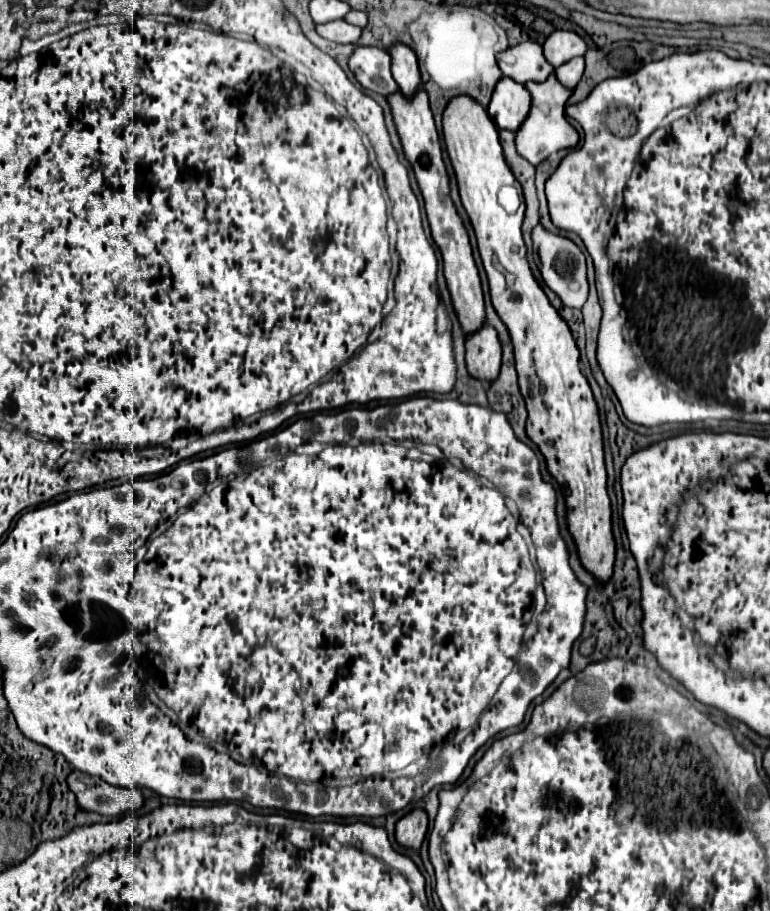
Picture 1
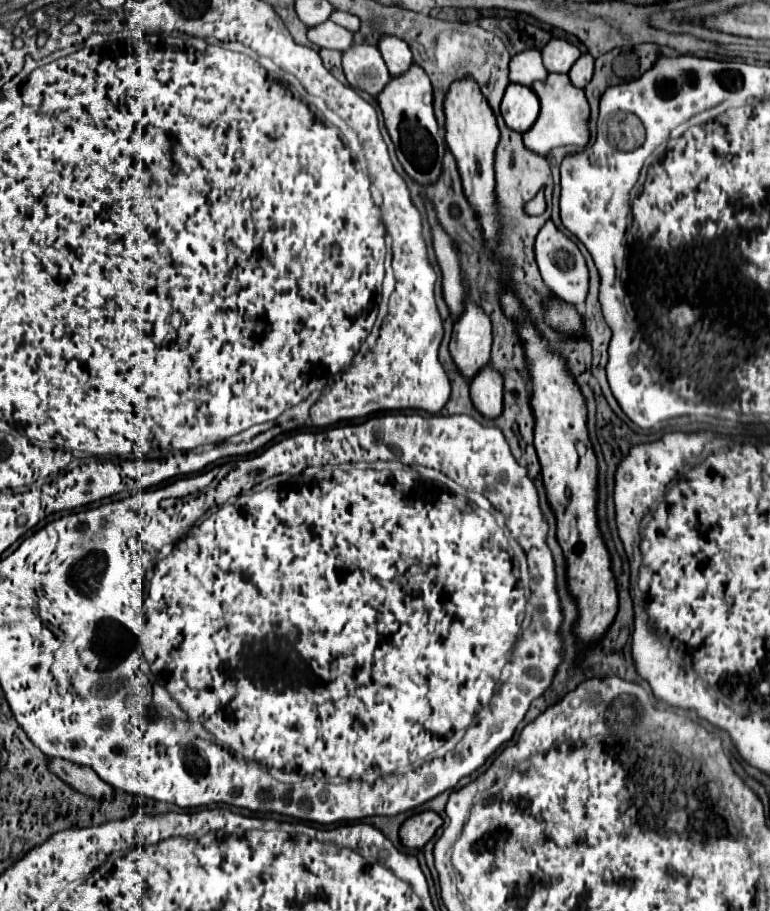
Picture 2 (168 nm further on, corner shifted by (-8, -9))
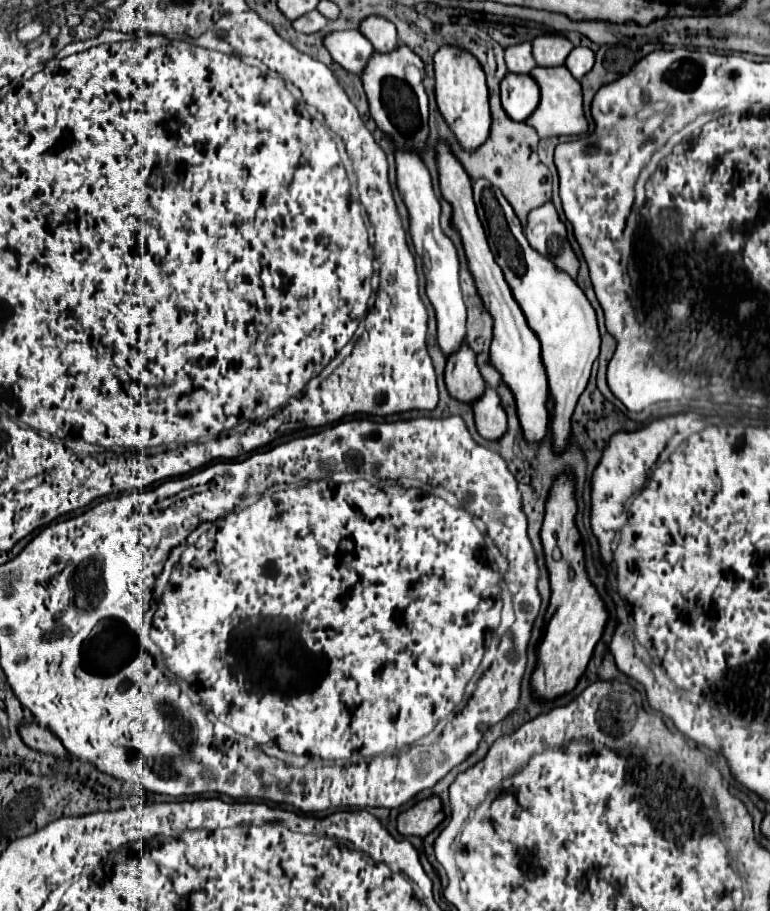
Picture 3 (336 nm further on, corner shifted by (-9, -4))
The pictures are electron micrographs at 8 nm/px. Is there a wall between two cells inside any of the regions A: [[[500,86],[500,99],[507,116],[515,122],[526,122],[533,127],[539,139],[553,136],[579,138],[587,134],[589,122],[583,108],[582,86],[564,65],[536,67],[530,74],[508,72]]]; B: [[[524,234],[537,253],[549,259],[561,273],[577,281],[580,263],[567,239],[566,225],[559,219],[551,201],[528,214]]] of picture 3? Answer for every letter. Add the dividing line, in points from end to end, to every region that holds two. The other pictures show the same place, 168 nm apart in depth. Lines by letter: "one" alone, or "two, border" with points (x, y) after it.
A: two, border (530, 74), (538, 85), (539, 101), (530, 116), (524, 121)
B: one

